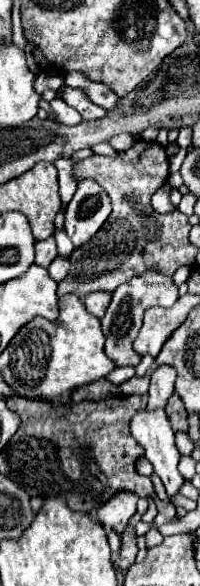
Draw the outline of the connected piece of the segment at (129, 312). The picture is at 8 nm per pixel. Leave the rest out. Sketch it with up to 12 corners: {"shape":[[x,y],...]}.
{"shape":[[153,270],[113,292],[101,320],[105,354],[137,366],[143,312],[173,306],[177,286]]}

